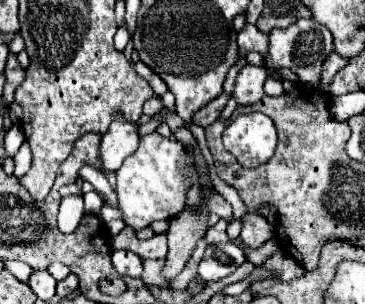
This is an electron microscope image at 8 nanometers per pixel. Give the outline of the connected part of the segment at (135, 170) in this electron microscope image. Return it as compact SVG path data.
M156 132L142 136L138 150L128 156L116 172L116 194L126 226L140 230L150 226L154 220L170 220L184 210L184 196L190 182L184 180L182 172L178 172L182 156L184 148L178 144L178 140L166 140Z

